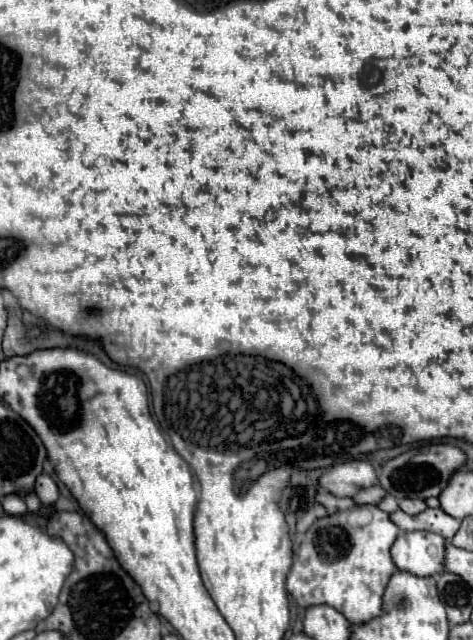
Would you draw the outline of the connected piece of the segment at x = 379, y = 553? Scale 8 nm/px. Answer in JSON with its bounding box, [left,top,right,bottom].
[287,505,399,623]

